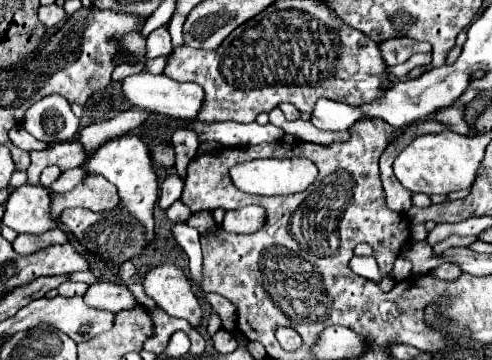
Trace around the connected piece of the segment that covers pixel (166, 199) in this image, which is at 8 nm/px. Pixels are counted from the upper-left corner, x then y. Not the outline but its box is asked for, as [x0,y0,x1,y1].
[159,174,185,210]

